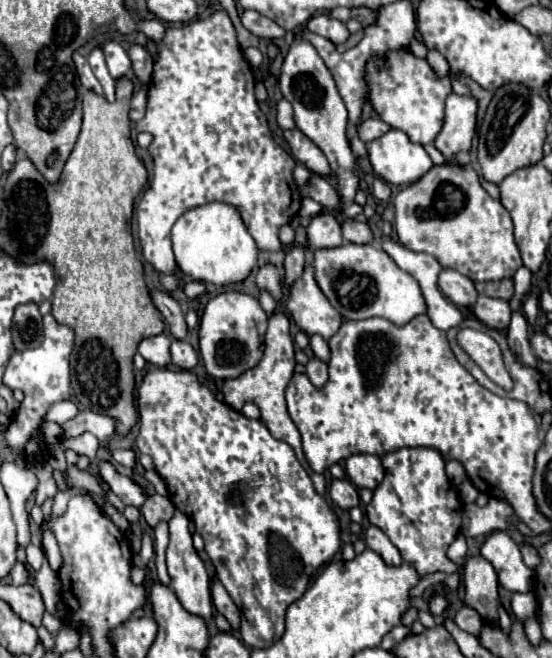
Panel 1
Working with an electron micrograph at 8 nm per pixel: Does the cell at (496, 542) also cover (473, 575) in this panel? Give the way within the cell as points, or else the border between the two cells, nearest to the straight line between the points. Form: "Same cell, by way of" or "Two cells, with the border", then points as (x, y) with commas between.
Two cells, with the border (481, 555), (486, 560), (489, 560), (490, 564), (496, 569), (501, 588)

